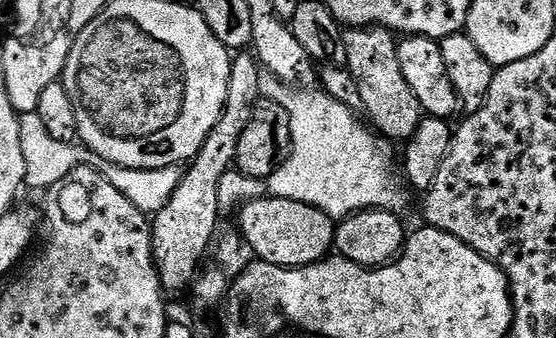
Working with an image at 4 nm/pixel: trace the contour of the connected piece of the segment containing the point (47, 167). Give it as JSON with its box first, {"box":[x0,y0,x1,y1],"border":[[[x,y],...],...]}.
{"box":[19,112,184,215],"border":[[[36,112],[22,114],[19,126],[21,127],[21,155],[25,155],[27,181],[29,185],[40,191],[46,191],[57,183],[61,183],[61,179],[65,179],[65,175],[69,175],[69,171],[73,171],[81,163],[87,162],[91,168],[99,170],[105,179],[109,179],[109,183],[113,183],[113,187],[117,187],[117,191],[121,191],[121,195],[125,195],[125,199],[129,199],[129,203],[133,203],[133,207],[137,207],[148,215],[154,215],[167,206],[173,191],[177,191],[177,185],[181,183],[184,175],[184,170],[178,165],[160,169],[121,167],[117,163],[109,163],[105,159],[101,159],[101,155],[97,155],[91,149],[76,148],[75,145],[61,143],[59,140],[53,139],[53,135],[49,135],[49,130],[45,128],[45,123],[41,123]]]}

